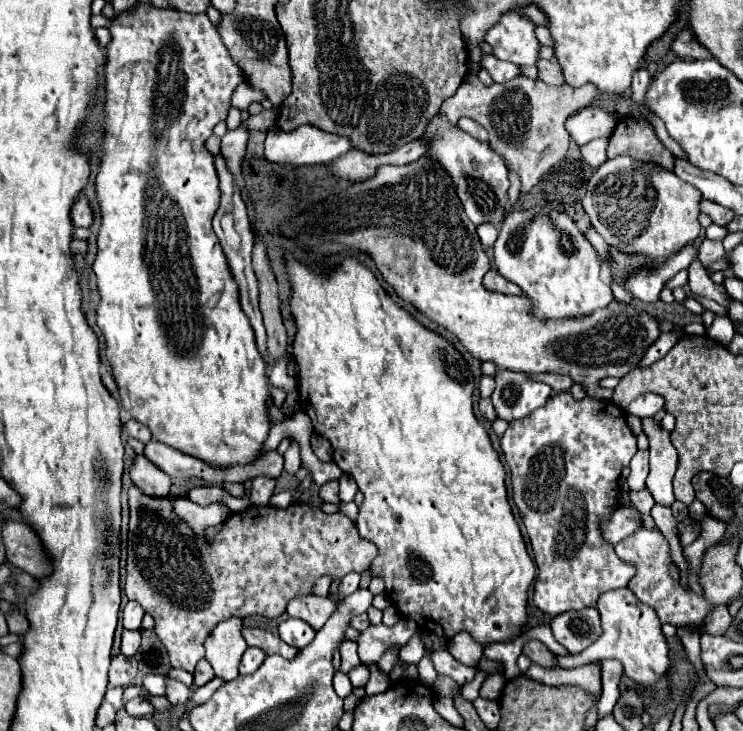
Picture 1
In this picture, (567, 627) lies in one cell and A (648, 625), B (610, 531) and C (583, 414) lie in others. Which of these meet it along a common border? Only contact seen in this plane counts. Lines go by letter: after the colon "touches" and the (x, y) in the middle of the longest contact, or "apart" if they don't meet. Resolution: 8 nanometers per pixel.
A: touches (597, 638)
B: apart
C: touches (571, 609)

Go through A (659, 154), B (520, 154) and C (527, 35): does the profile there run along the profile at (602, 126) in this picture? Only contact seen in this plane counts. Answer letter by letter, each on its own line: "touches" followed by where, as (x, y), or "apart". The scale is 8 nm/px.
A: touches (614, 126)
B: touches (572, 115)
C: apart

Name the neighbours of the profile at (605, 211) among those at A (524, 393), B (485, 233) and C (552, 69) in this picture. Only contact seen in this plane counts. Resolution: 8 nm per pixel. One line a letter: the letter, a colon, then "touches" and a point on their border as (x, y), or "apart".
A: apart
B: apart
C: apart

